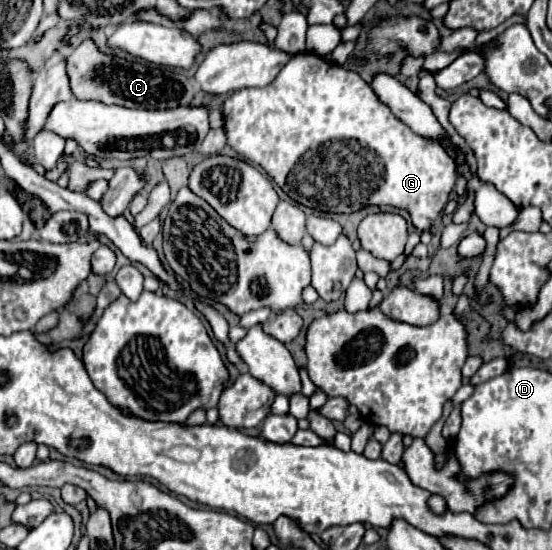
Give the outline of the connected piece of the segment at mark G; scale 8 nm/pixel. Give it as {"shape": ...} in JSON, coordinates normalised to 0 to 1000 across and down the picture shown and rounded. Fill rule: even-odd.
{"shape":[[[534,98],[520,120],[502,135],[502,142],[487,153],[487,156],[476,156],[476,160],[437,160],[437,164],[426,164],[404,189],[404,215],[408,215],[408,236],[411,236],[411,258],[415,265],[444,284],[451,295],[466,295],[509,342],[513,349],[531,360],[534,367],[549,371],[549,375],[563,375],[571,382],[582,382],[582,385],[603,385],[603,389],[636,389],[636,385],[647,385],[654,378],[665,378],[665,375],[708,375],[708,378],[730,378],[741,385],[745,393],[745,404],[752,411],[755,422],[770,422],[784,411],[784,404],[799,393],[810,364],[813,364],[813,353],[817,345],[824,342],[824,327],[828,327],[828,305],[824,305],[824,295],[806,280],[806,273],[788,262],[788,255],[774,251],[774,247],[763,247],[755,240],[748,240],[734,222],[726,222],[723,215],[716,215],[708,207],[708,200],[701,200],[701,193],[694,193],[672,156],[665,149],[658,149],[650,142],[647,131],[639,127],[629,127],[621,120],[611,120],[603,113],[592,113],[585,109],[582,102],[574,98]]]}

